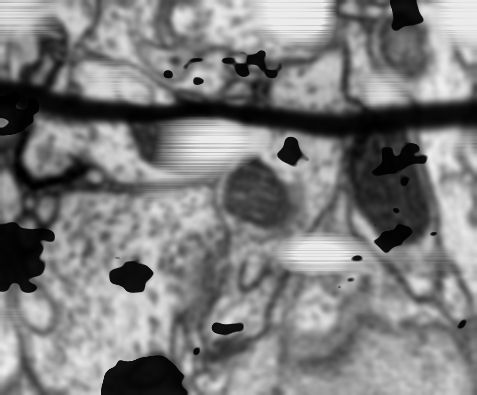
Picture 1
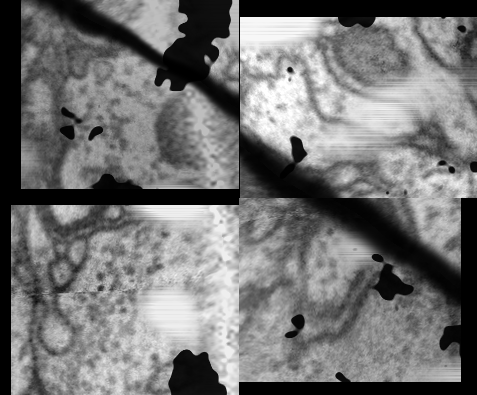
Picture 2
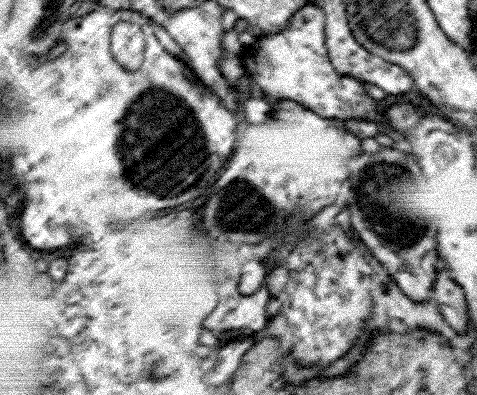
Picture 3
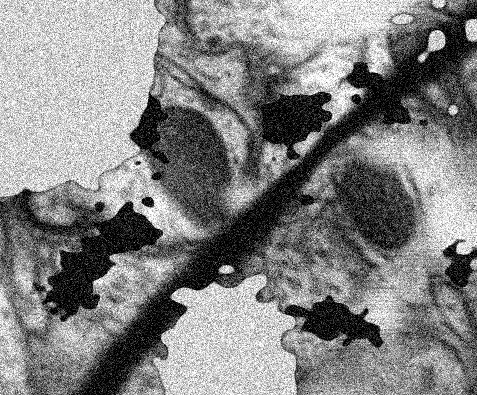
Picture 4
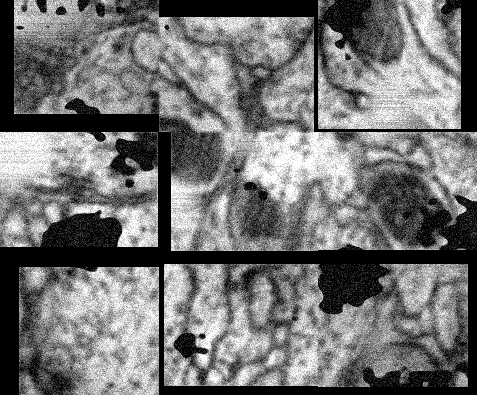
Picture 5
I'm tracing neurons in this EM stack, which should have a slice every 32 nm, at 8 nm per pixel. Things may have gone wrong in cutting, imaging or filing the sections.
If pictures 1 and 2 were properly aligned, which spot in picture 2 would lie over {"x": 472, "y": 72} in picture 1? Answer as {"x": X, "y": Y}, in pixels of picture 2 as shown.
{"x": 454, "y": 68}

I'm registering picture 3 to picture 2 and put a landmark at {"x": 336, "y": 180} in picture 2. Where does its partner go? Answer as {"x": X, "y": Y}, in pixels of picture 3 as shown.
{"x": 355, "y": 127}

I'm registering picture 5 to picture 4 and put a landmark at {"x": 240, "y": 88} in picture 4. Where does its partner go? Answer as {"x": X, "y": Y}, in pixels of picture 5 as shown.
{"x": 226, "y": 90}

